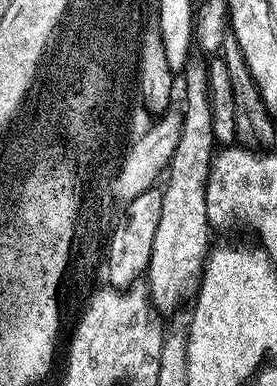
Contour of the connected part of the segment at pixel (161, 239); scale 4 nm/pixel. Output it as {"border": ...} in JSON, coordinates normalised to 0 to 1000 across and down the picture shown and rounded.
{"border":[[[700,142],[682,150],[664,176],[671,194],[671,267],[650,277],[657,295],[657,329],[650,368],[614,415],[599,446],[599,484],[585,490],[578,575],[567,578],[563,611],[552,619],[549,671],[527,705],[531,762],[545,793],[567,808],[606,811],[628,803],[671,754],[704,756],[740,694],[740,671],[755,663],[762,630],[758,604],[765,588],[747,567],[747,528],[736,518],[744,503],[744,469],[758,422],[769,415],[776,363],[765,334],[765,272],[758,267],[758,210],[751,158],[740,145]]]}

